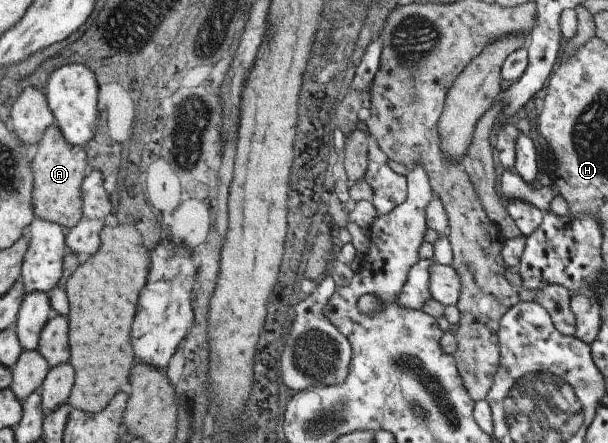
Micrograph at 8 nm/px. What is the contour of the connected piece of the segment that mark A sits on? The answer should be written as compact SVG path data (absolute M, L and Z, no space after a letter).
M51 125L37 143L35 157L31 160L33 179L32 206L35 217L49 223L57 223L64 229L77 225L81 217L81 179L85 173L85 151L83 146L69 145L61 137L59 129Z

